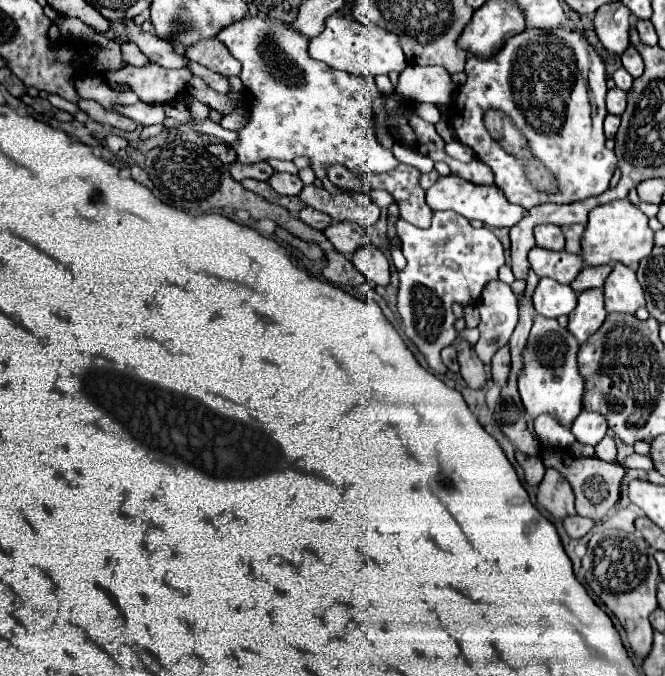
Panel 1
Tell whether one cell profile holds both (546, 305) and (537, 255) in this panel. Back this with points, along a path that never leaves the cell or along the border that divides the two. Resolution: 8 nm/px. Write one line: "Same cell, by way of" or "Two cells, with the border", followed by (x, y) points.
Two cells, with the border (540, 278), (553, 278), (555, 281), (560, 282), (560, 284), (570, 285)

